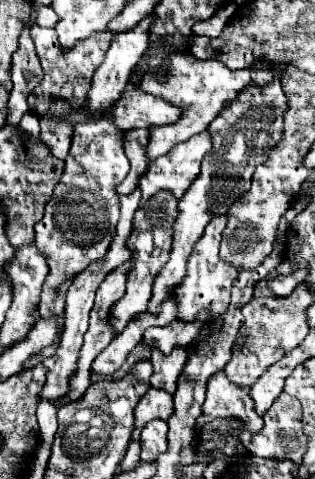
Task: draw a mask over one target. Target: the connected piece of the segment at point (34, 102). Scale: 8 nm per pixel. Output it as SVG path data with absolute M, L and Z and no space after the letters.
M34 25L30 29L30 37L36 45L36 53L40 57L42 69L44 69L44 79L28 95L28 105L30 105L30 111L34 115L46 111L46 105L50 103L50 97L70 97L72 101L78 101L78 105L82 105L82 101L86 101L86 95L90 91L92 75L98 69L98 65L102 65L102 61L106 57L106 51L110 49L110 41L114 37L112 31L96 31L90 37L78 41L70 51L64 53L58 47L56 33L52 33L52 31L54 29L44 29L44 27L38 27L38 25Z

